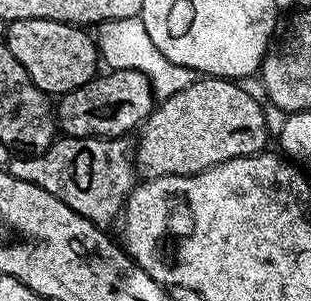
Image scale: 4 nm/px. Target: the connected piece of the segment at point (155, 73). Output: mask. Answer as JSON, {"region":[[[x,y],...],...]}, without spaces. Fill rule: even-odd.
{"region":[[[140,16],[135,18],[117,18],[115,21],[100,24],[95,35],[95,42],[98,46],[98,54],[102,62],[108,64],[107,67],[114,71],[126,71],[135,69],[142,72],[149,78],[152,85],[153,94],[160,100],[179,93],[182,89],[187,89],[201,77],[200,72],[187,69],[185,66],[176,66],[173,62],[167,61],[155,48],[154,42],[148,36],[146,26]]]}

